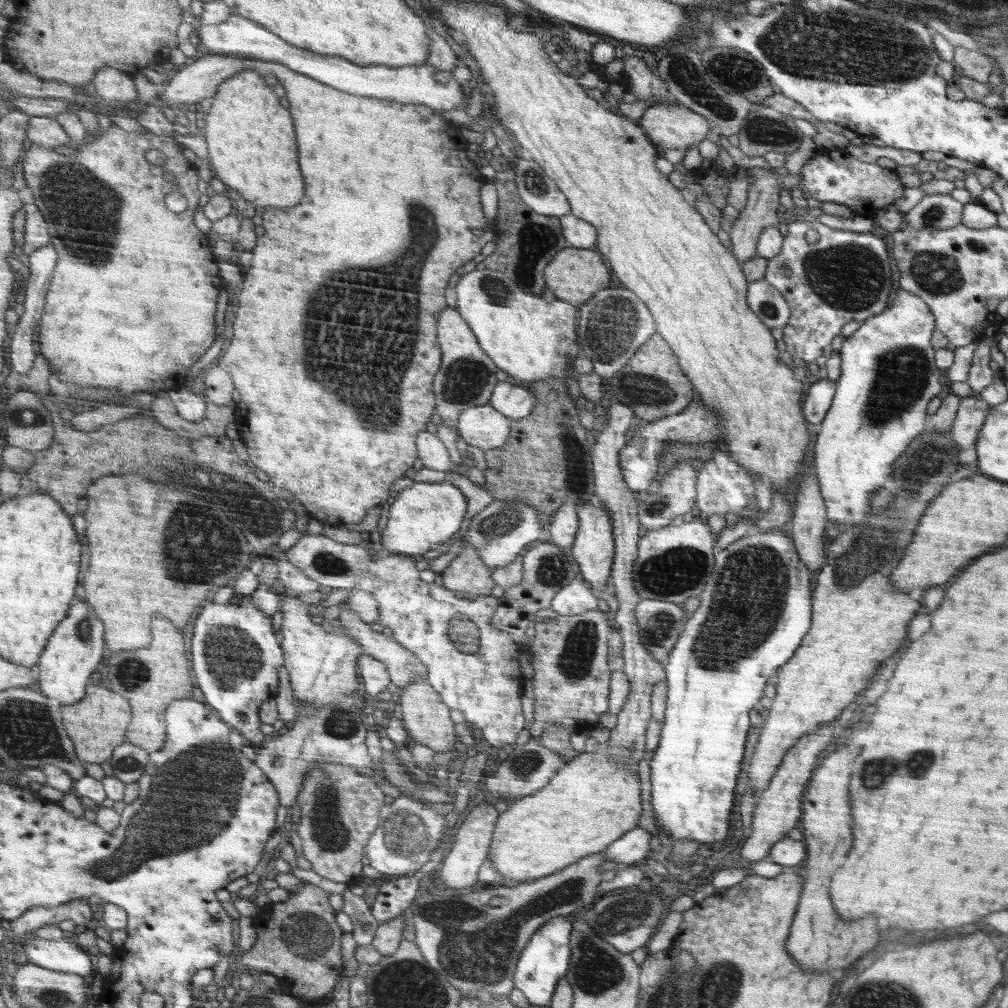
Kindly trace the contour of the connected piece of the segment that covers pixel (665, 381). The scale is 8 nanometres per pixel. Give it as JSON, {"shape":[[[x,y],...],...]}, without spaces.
{"shape":[[[654,333],[630,358],[626,367],[620,370],[613,378],[608,378],[612,386],[609,392],[614,392],[616,398],[631,407],[635,416],[647,421],[674,416],[682,412],[688,402],[693,400],[691,379],[679,366],[678,356],[671,349],[661,334]]]}

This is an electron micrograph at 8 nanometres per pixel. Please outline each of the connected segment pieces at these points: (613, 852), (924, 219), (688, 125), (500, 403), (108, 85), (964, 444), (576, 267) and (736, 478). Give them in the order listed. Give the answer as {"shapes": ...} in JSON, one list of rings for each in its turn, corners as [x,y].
{"shapes":[[[[637,825],[607,847],[605,860],[616,862],[616,869],[635,865],[635,861],[642,861],[650,852],[650,838],[652,834]]],[[[950,194],[926,195],[903,215],[906,227],[930,232],[954,228],[961,224],[962,216],[963,204]]],[[[673,104],[648,107],[639,122],[662,151],[674,149],[685,152],[691,146],[698,147],[711,130],[708,119],[687,107]]],[[[511,379],[495,386],[489,403],[511,420],[528,416],[537,404],[535,394],[528,391],[527,384],[523,388]]],[[[108,66],[96,73],[94,90],[102,99],[120,107],[130,105],[130,100],[136,98],[136,88],[126,72]]],[[[980,396],[961,398],[950,430],[952,440],[959,451],[975,444],[990,407]]],[[[570,246],[568,250],[564,250],[564,254],[556,256],[554,260],[556,262],[552,262],[552,266],[548,266],[544,278],[546,278],[549,292],[554,292],[556,298],[579,307],[590,300],[599,290],[610,286],[610,272],[604,266],[600,254],[594,252],[594,248],[582,249]]],[[[718,449],[713,458],[706,461],[697,472],[697,502],[695,513],[705,518],[714,515],[726,516],[728,512],[742,517],[742,512],[748,504],[752,504],[754,495],[753,477],[744,470],[725,450]]]]}

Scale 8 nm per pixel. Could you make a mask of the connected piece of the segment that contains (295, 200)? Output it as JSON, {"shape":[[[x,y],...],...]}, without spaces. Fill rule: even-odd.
{"shape":[[[243,70],[224,82],[212,99],[203,131],[213,175],[227,188],[240,192],[242,200],[252,202],[255,208],[276,206],[282,209],[282,206],[300,204],[304,196],[304,180],[298,168],[298,150],[290,110],[280,106],[280,100],[274,96],[272,88],[264,84],[262,76],[255,70]]]}

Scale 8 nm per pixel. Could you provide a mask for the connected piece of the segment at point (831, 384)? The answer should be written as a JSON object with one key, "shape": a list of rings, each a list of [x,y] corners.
{"shape":[[[819,378],[810,384],[807,400],[803,404],[808,422],[818,424],[824,420],[831,408],[834,395],[835,381]]]}

